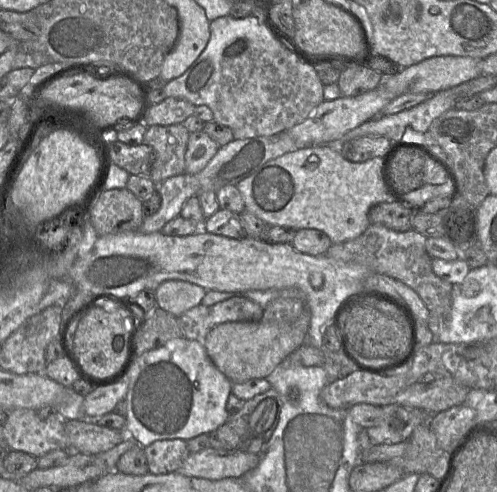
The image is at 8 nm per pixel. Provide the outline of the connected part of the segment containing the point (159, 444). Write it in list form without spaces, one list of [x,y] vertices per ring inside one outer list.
[[[181,439],[155,441],[144,448],[149,473],[160,475],[177,471],[190,455]]]

